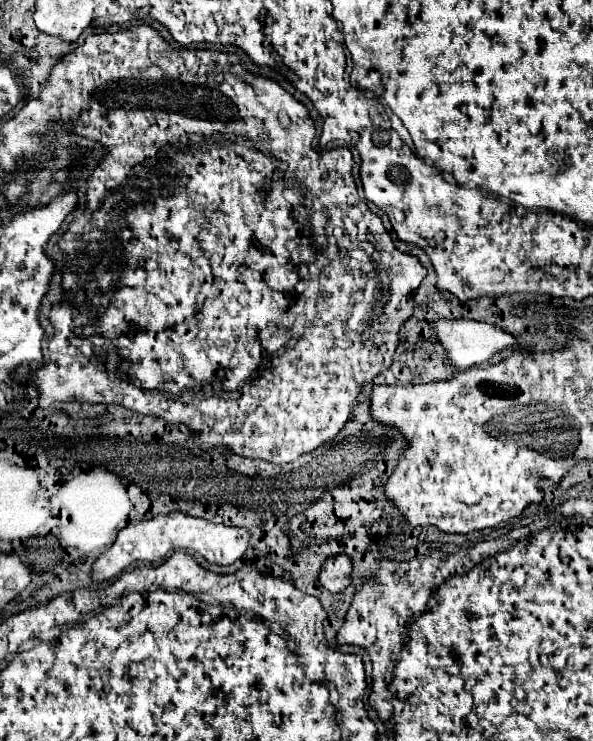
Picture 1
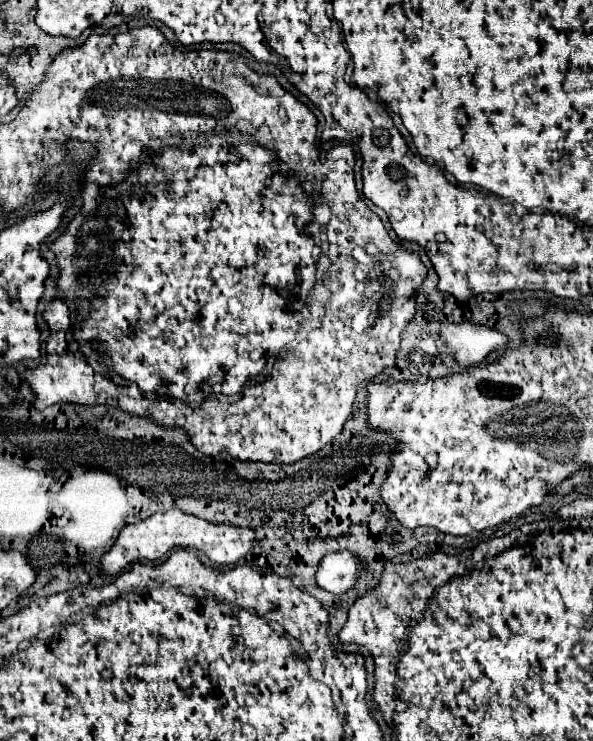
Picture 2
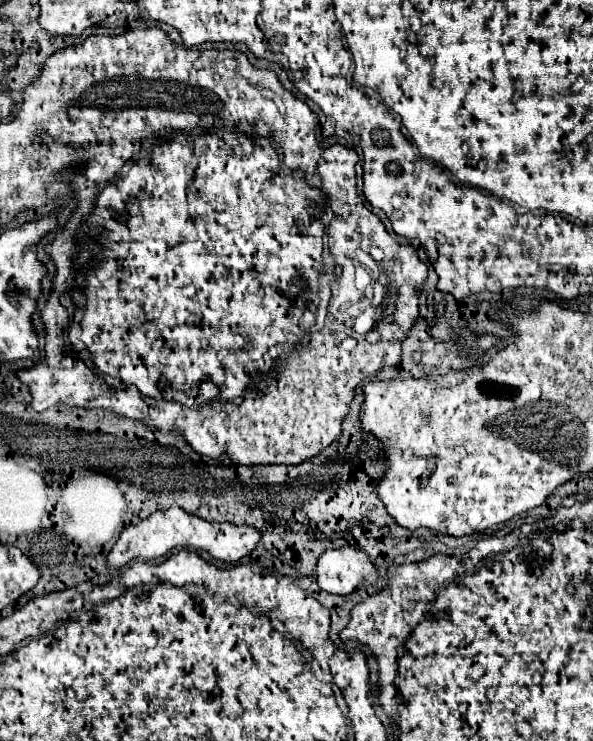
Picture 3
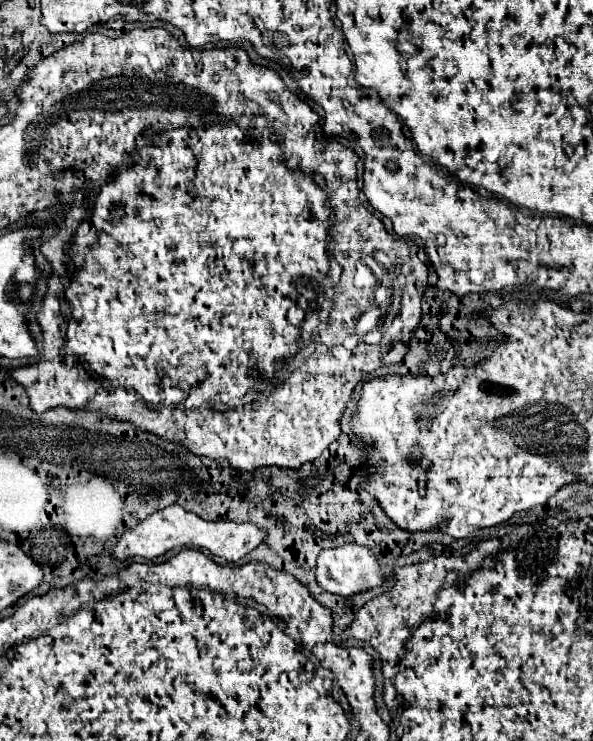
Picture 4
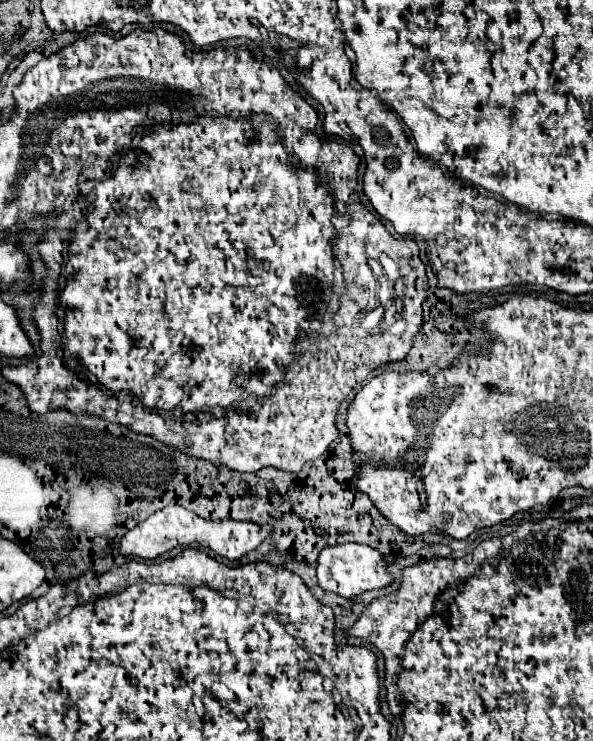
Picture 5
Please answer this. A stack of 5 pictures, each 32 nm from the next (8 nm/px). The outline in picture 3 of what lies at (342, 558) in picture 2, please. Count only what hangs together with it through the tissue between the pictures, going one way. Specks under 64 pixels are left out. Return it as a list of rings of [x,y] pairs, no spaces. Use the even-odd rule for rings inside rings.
[[[354,548],[328,550],[320,556],[316,582],[330,594],[350,594],[360,582],[374,582],[376,572],[368,556]]]

